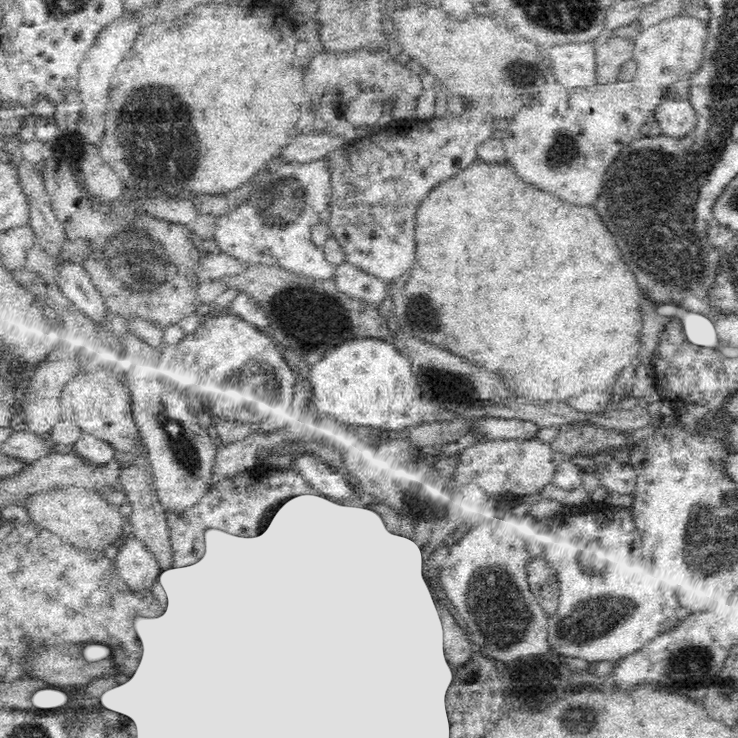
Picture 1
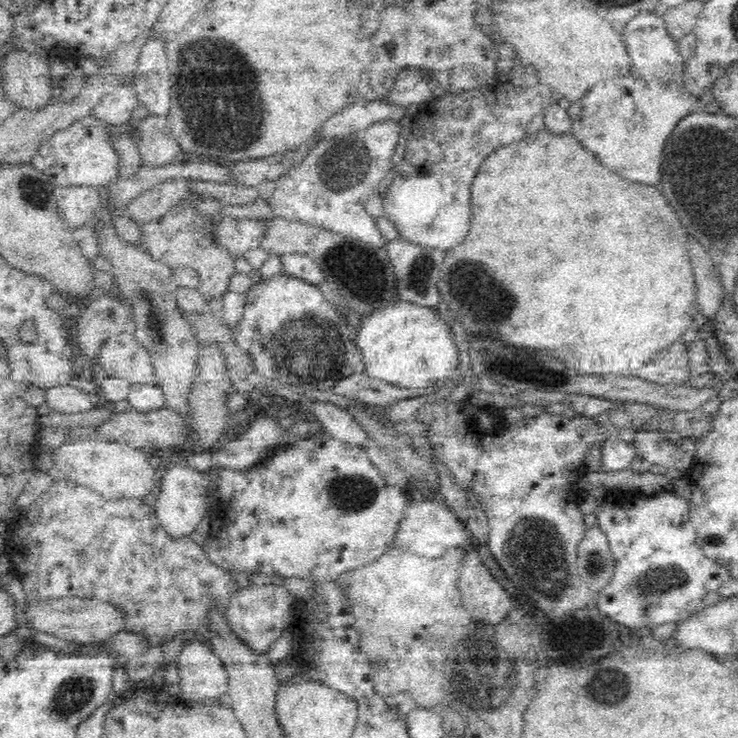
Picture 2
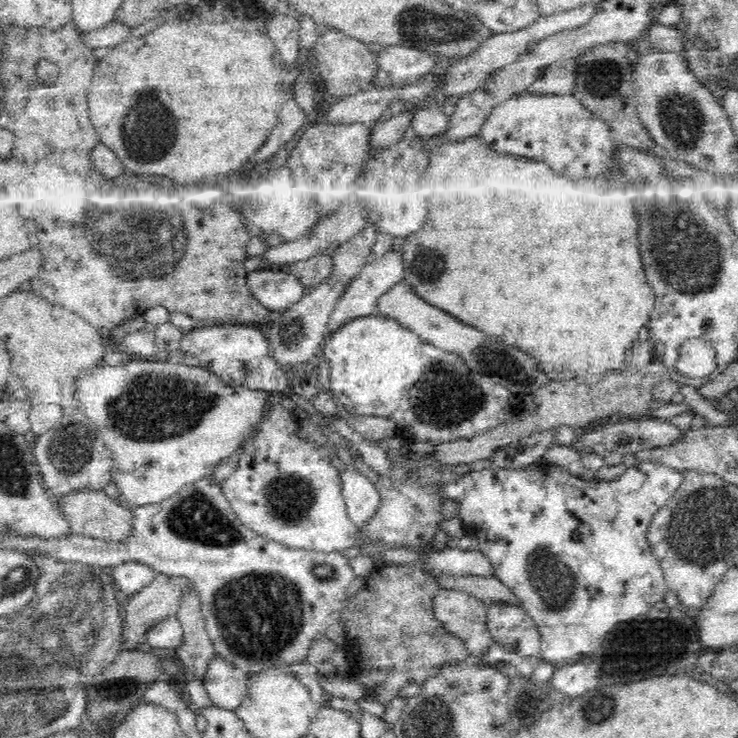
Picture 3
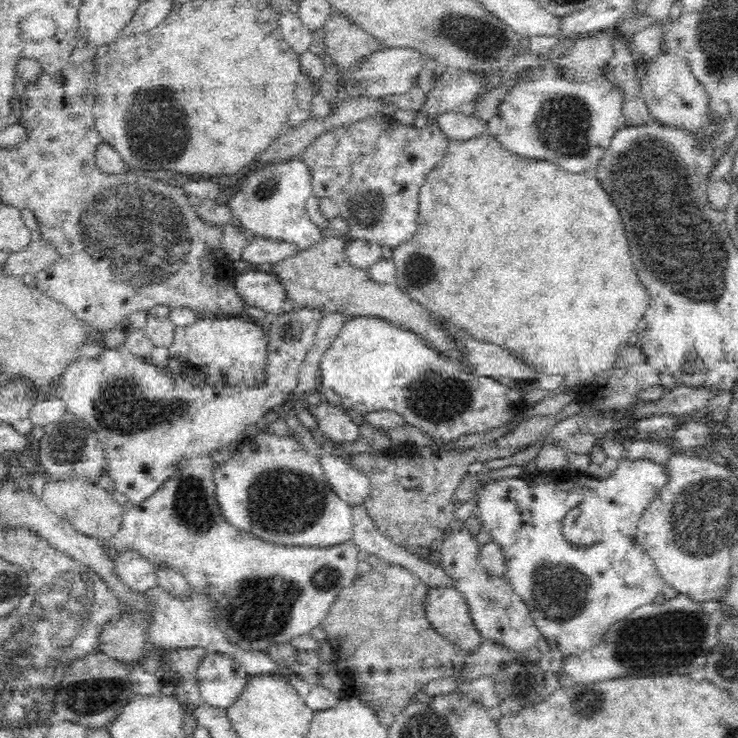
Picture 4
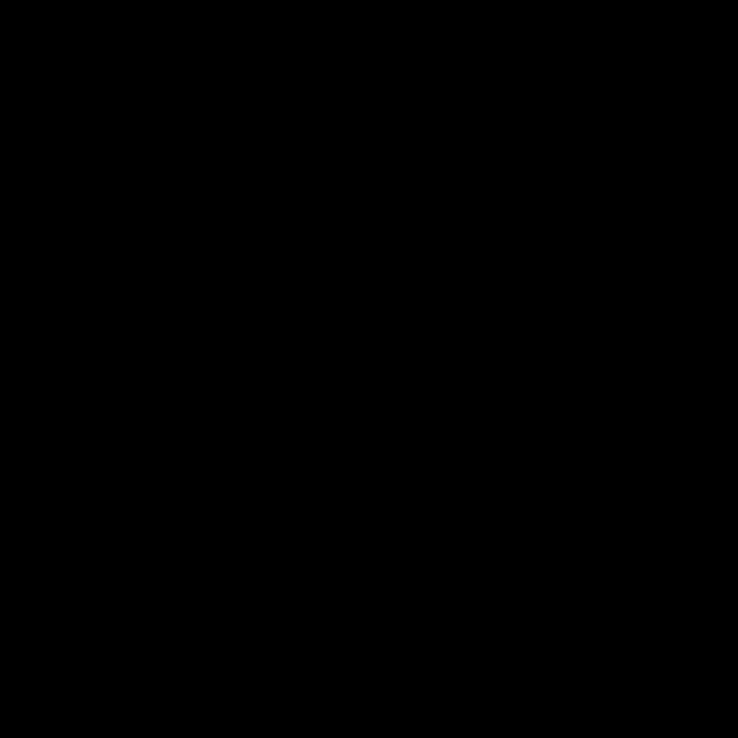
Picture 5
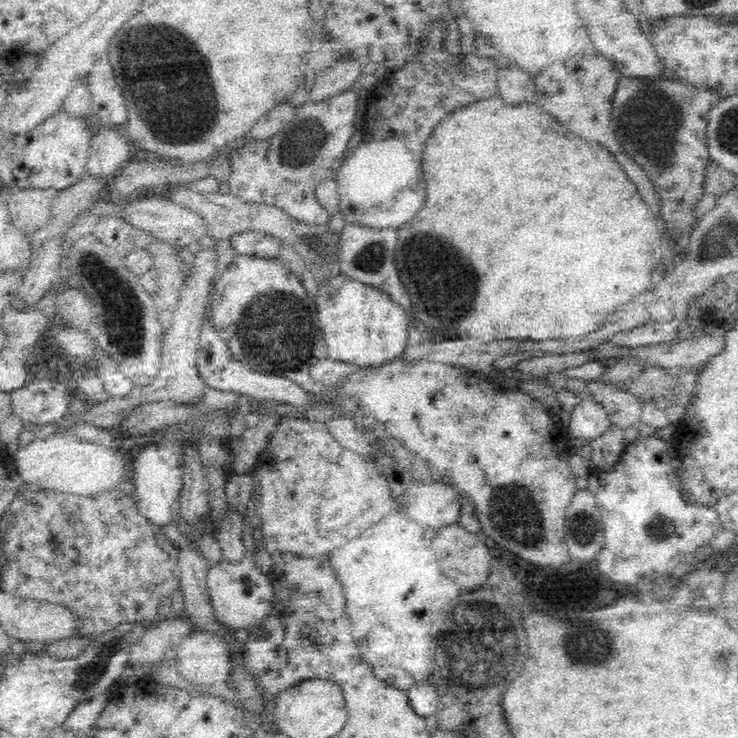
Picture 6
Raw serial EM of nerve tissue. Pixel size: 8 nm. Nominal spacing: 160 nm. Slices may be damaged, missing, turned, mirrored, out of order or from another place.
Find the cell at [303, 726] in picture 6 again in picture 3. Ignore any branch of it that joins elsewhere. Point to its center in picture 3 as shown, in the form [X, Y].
[278, 711]

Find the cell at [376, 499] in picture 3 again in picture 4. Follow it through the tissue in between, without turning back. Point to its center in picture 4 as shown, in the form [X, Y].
[351, 485]

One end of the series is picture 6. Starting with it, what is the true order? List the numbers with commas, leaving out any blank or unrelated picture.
6, 2, 1, 4, 3

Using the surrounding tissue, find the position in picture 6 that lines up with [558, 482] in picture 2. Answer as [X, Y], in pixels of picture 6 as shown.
[533, 448]

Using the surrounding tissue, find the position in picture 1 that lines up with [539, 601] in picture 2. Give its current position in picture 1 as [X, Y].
[502, 633]

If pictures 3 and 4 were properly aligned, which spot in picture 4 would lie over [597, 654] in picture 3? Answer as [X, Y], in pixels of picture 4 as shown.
[591, 654]

